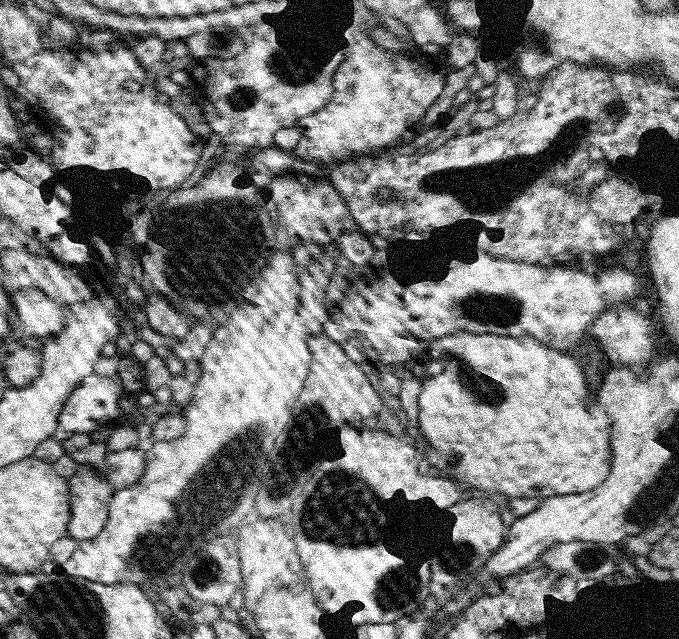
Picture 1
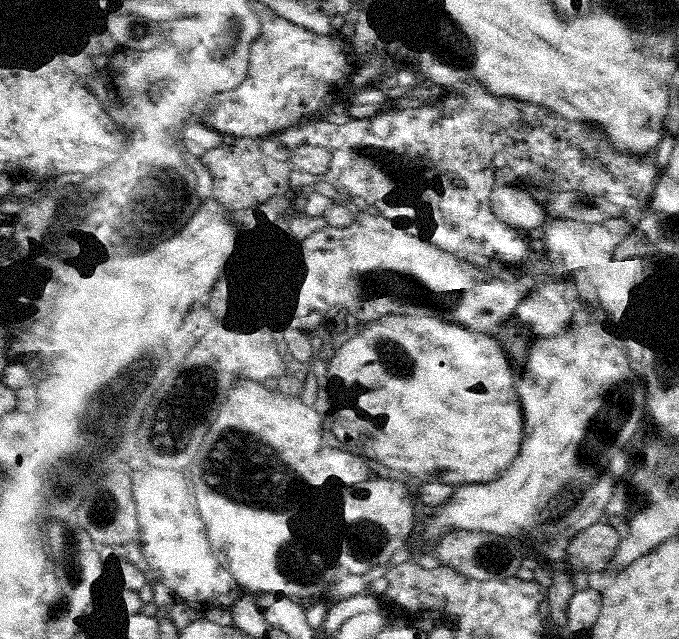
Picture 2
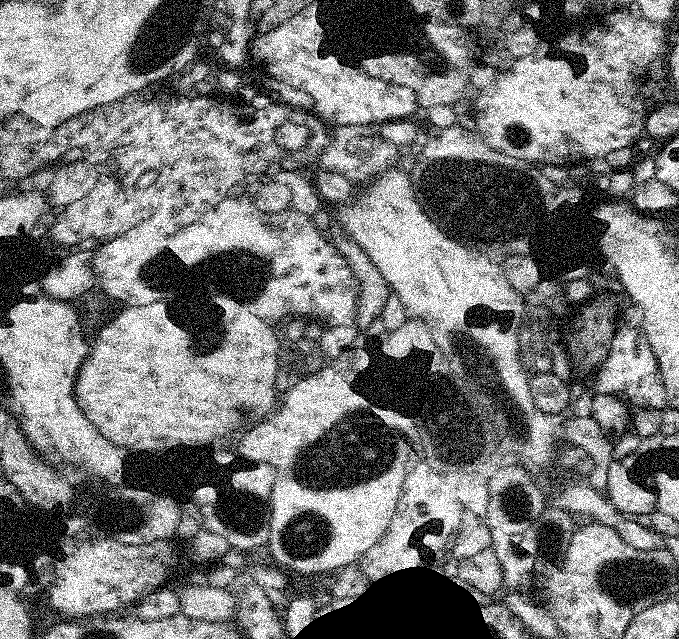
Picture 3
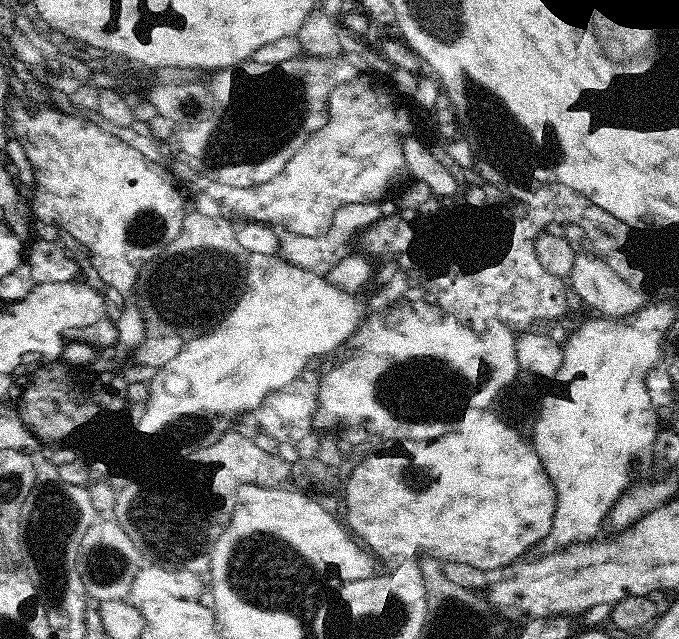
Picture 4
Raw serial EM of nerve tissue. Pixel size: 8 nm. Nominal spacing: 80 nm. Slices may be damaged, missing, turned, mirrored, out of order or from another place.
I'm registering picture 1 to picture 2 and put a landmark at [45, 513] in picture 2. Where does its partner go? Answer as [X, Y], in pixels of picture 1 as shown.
[151, 558]

